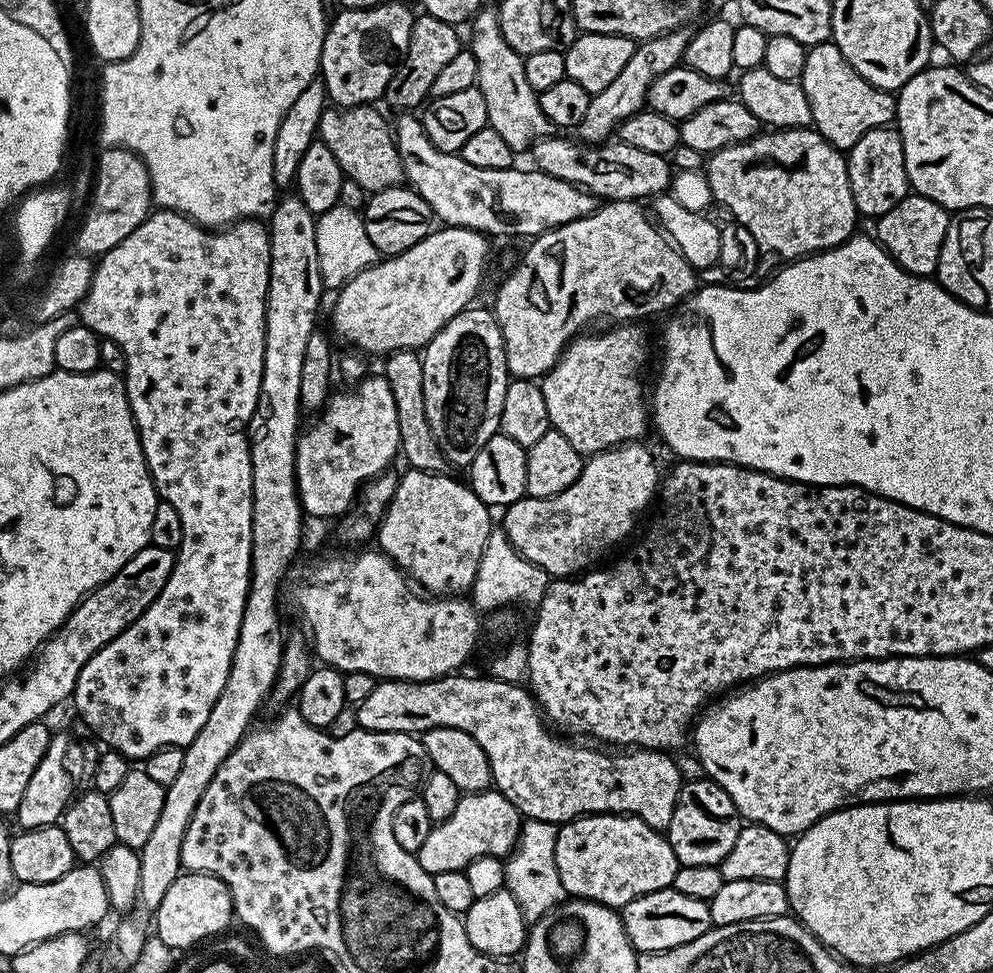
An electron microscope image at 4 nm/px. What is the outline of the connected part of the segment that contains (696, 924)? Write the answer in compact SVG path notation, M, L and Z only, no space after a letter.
M672 887L646 894L642 898L634 898L634 902L622 909L622 919L632 947L640 954L665 952L674 946L694 942L694 938L706 934L713 927L709 901L678 894L678 890Z

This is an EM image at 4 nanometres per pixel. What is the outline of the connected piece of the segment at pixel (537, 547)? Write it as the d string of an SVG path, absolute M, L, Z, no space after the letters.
M633 442L605 452L595 452L585 459L580 476L573 484L566 486L566 490L546 498L526 494L520 500L507 505L503 509L502 530L506 538L510 538L514 550L534 562L534 566L546 570L550 578L575 578L599 565L603 561L600 559L615 544L622 543L631 534L636 519L647 510L648 503L657 499L658 489L662 484L662 471L656 465L651 450L642 445L643 443Z

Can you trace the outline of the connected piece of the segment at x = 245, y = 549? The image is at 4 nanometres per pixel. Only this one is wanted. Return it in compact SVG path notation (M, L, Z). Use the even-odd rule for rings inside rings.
M156 210L148 215L134 231L130 234L126 234L126 238L122 238L122 242L118 242L118 246L114 246L109 252L103 253L103 255L95 261L92 284L89 287L87 295L78 305L79 323L96 333L97 336L105 340L113 340L114 342L118 342L118 346L122 346L124 357L126 358L126 366L124 367L122 379L124 388L128 391L128 401L130 402L130 410L132 411L132 417L136 423L136 429L140 432L140 441L142 442L142 450L146 458L146 466L150 470L152 481L156 483L157 497L175 510L178 517L181 519L182 526L180 546L175 549L176 565L170 574L170 578L166 582L166 586L162 586L158 598L154 598L154 602L145 610L142 614L142 618L138 618L130 626L126 626L126 630L122 630L122 634L118 634L118 638L114 638L114 642L102 646L102 650L98 650L98 654L94 654L94 658L90 658L90 662L86 662L86 666L82 666L82 674L78 674L78 682L74 686L70 697L71 703L76 703L76 712L84 719L85 726L104 743L104 746L107 746L111 751L119 752L120 755L129 762L143 762L147 760L148 757L153 756L160 748L184 748L190 742L194 742L194 738L198 738L198 730L202 730L202 726L206 726L206 718L210 718L210 710L214 706L214 702L218 702L218 694L222 694L222 686L226 686L226 678L230 674L230 662L234 658L234 646L238 646L238 630L242 626L242 614L246 606L248 587L250 586L250 578L252 577L252 463L250 462L250 446L248 445L248 423L256 409L258 394L262 386L264 327L266 326L266 294L268 293L269 278L270 242L268 241L268 230L259 219L237 220L236 223L229 224L219 230L209 230L200 227L195 220L188 219L188 217L183 216L181 212Z

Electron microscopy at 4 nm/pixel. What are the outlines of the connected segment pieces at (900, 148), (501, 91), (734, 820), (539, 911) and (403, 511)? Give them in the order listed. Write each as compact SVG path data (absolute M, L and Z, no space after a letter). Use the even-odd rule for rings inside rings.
M878 126L862 134L862 138L858 138L856 145L847 149L846 159L850 190L854 194L856 210L861 217L879 218L882 214L894 210L898 202L902 202L909 196L910 185L906 174L904 143L895 127Z
M481 7L470 21L471 28L470 49L477 60L475 87L480 89L482 98L486 98L487 125L497 130L514 154L525 153L536 140L551 133L552 125L539 106L539 95L526 79L524 57L516 53L502 36L495 7Z
M701 778L681 783L678 802L670 818L666 835L676 855L676 861L682 866L719 866L734 850L738 834L742 827L742 817L736 804L714 781Z
M525 819L520 825L520 840L516 843L515 852L504 860L504 888L518 902L525 921L541 920L565 899L562 878L558 878L558 862L554 862L557 842L557 825Z
M415 470L405 473L405 476L401 475L397 479L394 498L380 520L379 551L389 556L396 567L407 573L425 593L443 594L448 598L467 593L478 574L478 562L482 558L486 538L494 530L492 516L488 513L491 512L489 505L483 504L467 483L459 484L451 480L451 475Z

